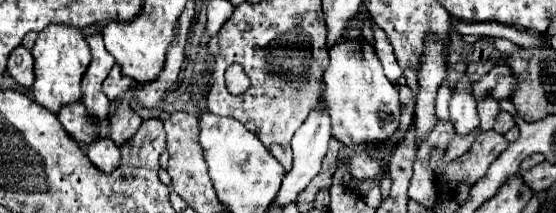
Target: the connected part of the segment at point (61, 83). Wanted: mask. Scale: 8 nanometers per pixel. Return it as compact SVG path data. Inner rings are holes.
M72 26L44 28L36 38L32 56L34 56L34 74L36 74L36 80L32 86L32 98L36 104L50 110L52 114L58 114L62 106L82 100L80 82L90 62L90 50L88 50L86 38L78 28L72 28Z

